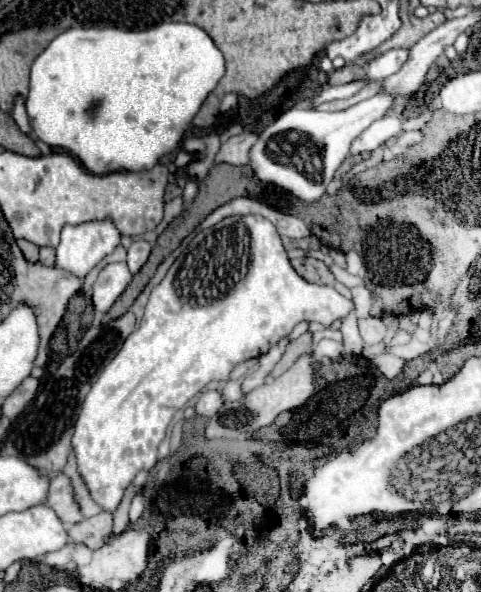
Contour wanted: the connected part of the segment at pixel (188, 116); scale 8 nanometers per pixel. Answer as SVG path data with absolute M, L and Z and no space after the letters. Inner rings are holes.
M158 23L144 31L120 27L78 27L60 33L36 57L26 99L34 135L60 147L96 175L114 171L150 171L162 155L172 153L204 99L224 75L224 55L212 37L194 23Z

